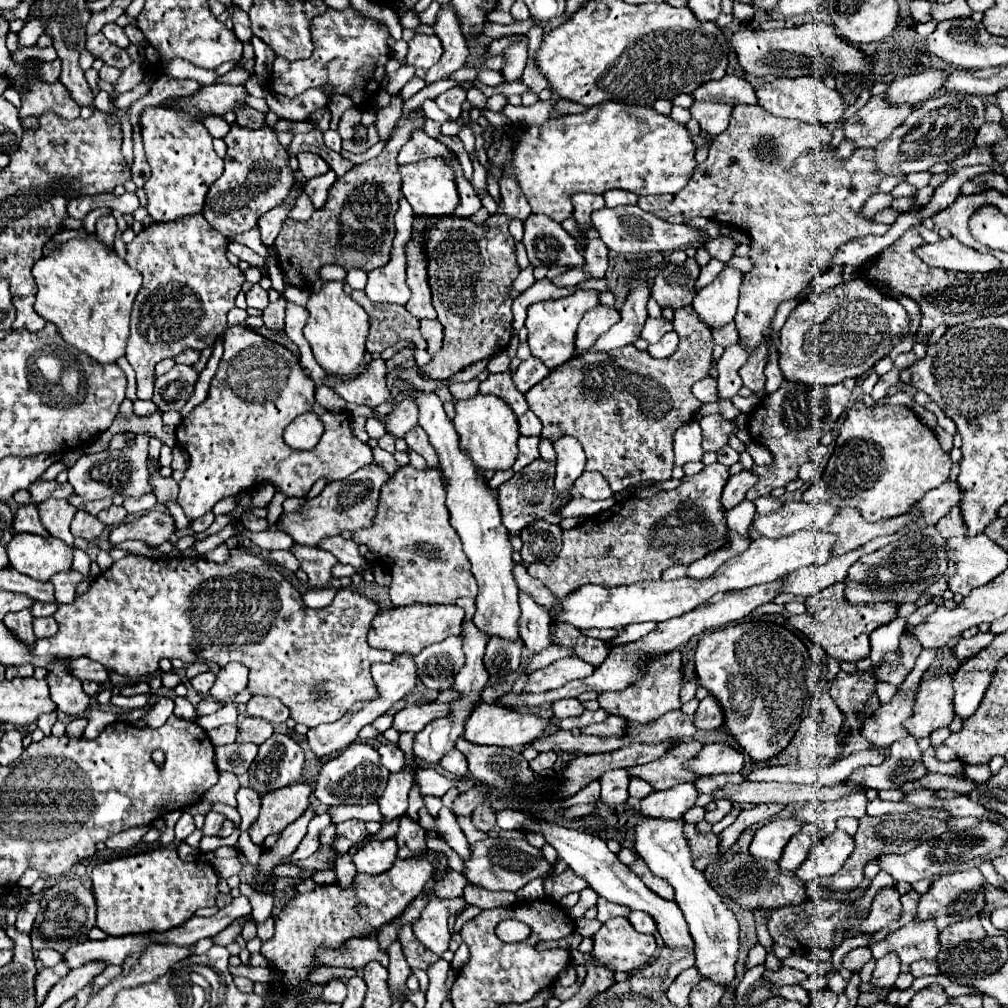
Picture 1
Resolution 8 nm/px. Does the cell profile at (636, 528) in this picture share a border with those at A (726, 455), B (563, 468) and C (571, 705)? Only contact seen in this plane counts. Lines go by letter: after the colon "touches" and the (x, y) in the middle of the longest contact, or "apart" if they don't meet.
A: touches (722, 464)
B: apart
C: apart

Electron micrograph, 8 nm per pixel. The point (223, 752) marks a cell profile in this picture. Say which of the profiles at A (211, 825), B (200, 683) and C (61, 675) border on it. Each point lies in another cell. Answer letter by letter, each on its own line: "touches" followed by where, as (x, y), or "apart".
A: apart
B: apart
C: apart

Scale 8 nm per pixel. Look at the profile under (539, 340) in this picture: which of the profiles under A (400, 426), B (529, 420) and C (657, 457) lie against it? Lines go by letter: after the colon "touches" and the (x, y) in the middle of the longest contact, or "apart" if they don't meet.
A: apart
B: apart
C: touches (562, 363)

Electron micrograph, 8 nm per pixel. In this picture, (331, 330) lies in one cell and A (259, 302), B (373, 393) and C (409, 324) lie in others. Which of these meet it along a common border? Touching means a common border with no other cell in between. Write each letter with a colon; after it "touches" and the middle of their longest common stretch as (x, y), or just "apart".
A: apart
B: touches (356, 376)
C: touches (368, 319)

